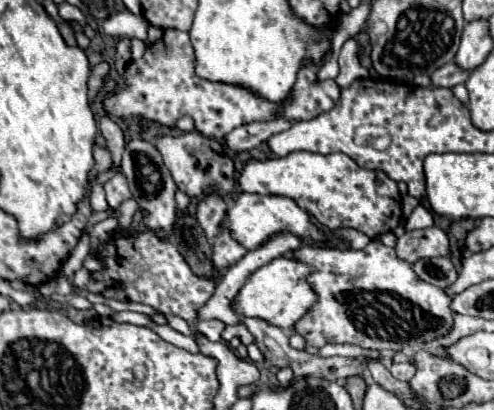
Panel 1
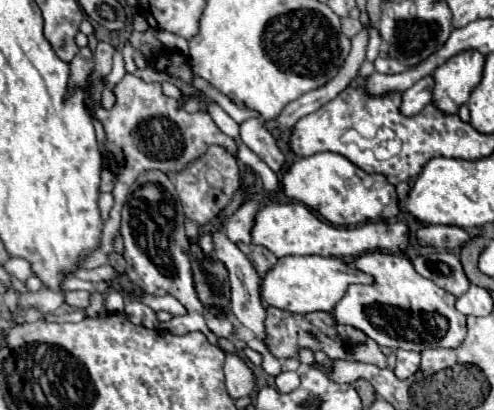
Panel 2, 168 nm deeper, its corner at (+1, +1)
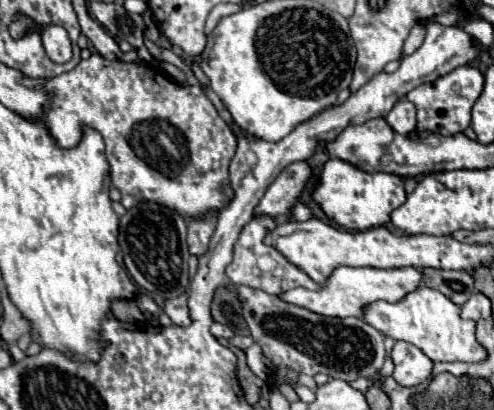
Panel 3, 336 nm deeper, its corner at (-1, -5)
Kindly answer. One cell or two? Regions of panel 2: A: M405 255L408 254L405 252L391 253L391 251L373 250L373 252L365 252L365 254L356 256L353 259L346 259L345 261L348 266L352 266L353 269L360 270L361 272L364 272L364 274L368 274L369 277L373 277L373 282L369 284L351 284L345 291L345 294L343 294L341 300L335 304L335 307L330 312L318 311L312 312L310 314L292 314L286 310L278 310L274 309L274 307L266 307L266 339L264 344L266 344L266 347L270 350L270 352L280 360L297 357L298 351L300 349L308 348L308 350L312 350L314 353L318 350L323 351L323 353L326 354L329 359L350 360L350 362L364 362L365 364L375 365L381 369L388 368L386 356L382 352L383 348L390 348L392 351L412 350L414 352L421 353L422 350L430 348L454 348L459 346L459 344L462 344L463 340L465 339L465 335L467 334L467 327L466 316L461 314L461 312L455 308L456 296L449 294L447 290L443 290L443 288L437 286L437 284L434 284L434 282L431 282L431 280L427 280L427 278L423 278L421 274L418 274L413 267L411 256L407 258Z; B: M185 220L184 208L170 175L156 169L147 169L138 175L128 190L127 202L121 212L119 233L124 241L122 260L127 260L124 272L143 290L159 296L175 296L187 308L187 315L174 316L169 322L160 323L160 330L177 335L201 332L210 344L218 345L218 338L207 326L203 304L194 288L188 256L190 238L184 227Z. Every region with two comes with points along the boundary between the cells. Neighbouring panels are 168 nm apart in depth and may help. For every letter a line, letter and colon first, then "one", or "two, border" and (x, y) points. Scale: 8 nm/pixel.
A: two, border (330, 312), (332, 318), (338, 324), (350, 325), (358, 329), (382, 348)
B: one

